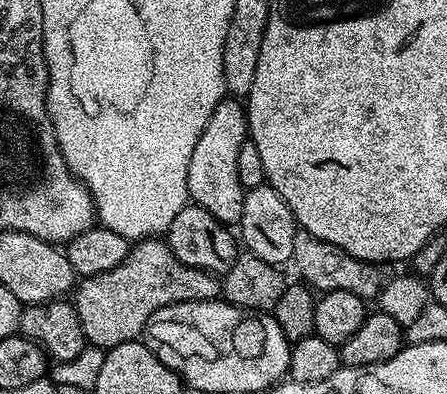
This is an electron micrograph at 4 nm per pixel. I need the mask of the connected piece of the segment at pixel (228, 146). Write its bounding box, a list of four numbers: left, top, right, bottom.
[188,98,247,225]

